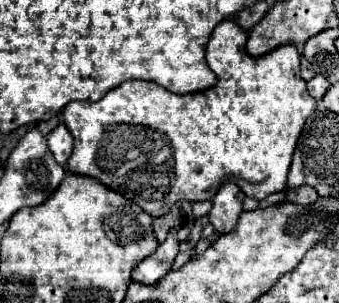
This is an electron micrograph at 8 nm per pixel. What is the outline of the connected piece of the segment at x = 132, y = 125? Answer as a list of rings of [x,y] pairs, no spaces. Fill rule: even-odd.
[[[226,19],[226,21],[218,23],[218,27],[214,29],[214,33],[212,33],[212,37],[208,41],[208,47],[206,47],[206,59],[208,59],[210,69],[216,73],[218,83],[212,89],[206,89],[202,93],[176,95],[176,93],[172,93],[172,91],[168,91],[168,89],[164,89],[164,87],[160,87],[160,85],[156,85],[152,81],[126,81],[126,83],[118,85],[116,89],[108,91],[96,103],[90,103],[90,101],[68,103],[64,107],[64,111],[62,111],[64,113],[64,123],[66,123],[66,127],[70,129],[70,133],[74,137],[74,151],[72,151],[70,159],[68,159],[68,171],[74,173],[74,175],[92,177],[92,179],[100,181],[102,185],[106,185],[108,189],[122,193],[130,201],[138,203],[154,219],[166,215],[176,201],[196,203],[196,201],[212,199],[218,193],[220,183],[226,183],[226,181],[238,183],[238,187],[246,193],[246,197],[254,197],[258,201],[262,201],[268,195],[280,191],[286,185],[292,153],[294,153],[296,141],[300,137],[300,131],[304,127],[304,121],[316,111],[316,101],[310,97],[310,93],[306,91],[306,81],[300,77],[300,53],[298,53],[298,49],[294,45],[284,45],[284,47],[278,47],[278,49],[274,49],[274,51],[270,51],[270,53],[266,53],[262,57],[250,57],[246,53],[246,31],[242,27],[238,27],[234,21]]]

